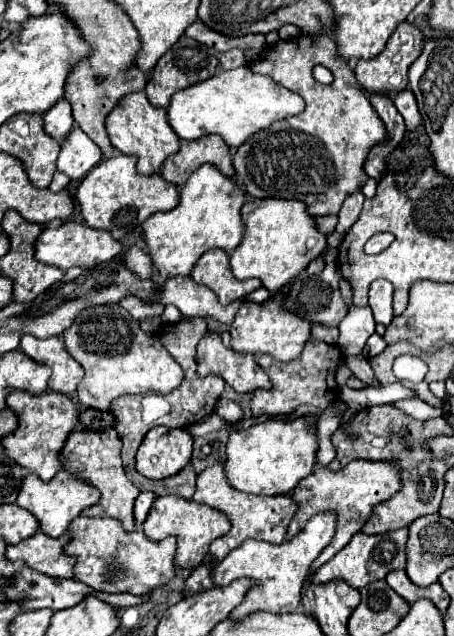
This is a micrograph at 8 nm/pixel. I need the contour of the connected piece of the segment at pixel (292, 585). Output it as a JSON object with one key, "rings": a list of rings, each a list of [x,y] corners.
{"rings":[[[321,512],[321,514],[313,516],[299,534],[285,540],[283,544],[247,540],[247,542],[243,542],[243,546],[235,548],[227,558],[217,562],[213,568],[213,582],[217,586],[227,586],[237,578],[253,578],[257,582],[257,586],[253,586],[247,592],[243,604],[239,604],[231,612],[231,618],[241,620],[255,610],[275,610],[281,614],[295,612],[295,608],[301,600],[301,588],[305,584],[309,568],[311,568],[313,560],[323,552],[323,548],[333,540],[335,524],[337,524],[335,512]]]}

